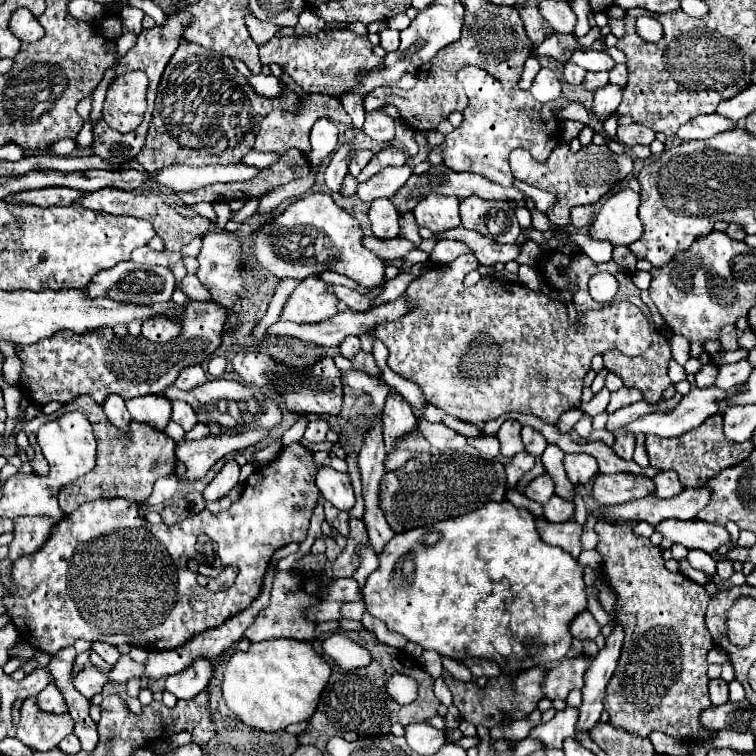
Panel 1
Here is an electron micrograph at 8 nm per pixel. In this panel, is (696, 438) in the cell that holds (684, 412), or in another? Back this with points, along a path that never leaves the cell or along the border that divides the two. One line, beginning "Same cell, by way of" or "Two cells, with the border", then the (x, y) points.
Two cells, with the border (647, 436), (653, 434), (664, 438), (680, 437), (683, 433), (696, 429), (707, 417), (718, 412)

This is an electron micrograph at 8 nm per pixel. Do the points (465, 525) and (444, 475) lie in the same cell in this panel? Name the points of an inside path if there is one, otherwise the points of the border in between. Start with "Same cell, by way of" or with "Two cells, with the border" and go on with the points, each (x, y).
Two cells, with the border (396, 534), (414, 529), (415, 527), (434, 525), (445, 519), (466, 515), (471, 513), (471, 511), (484, 507), (491, 501), (503, 502), (506, 500)

